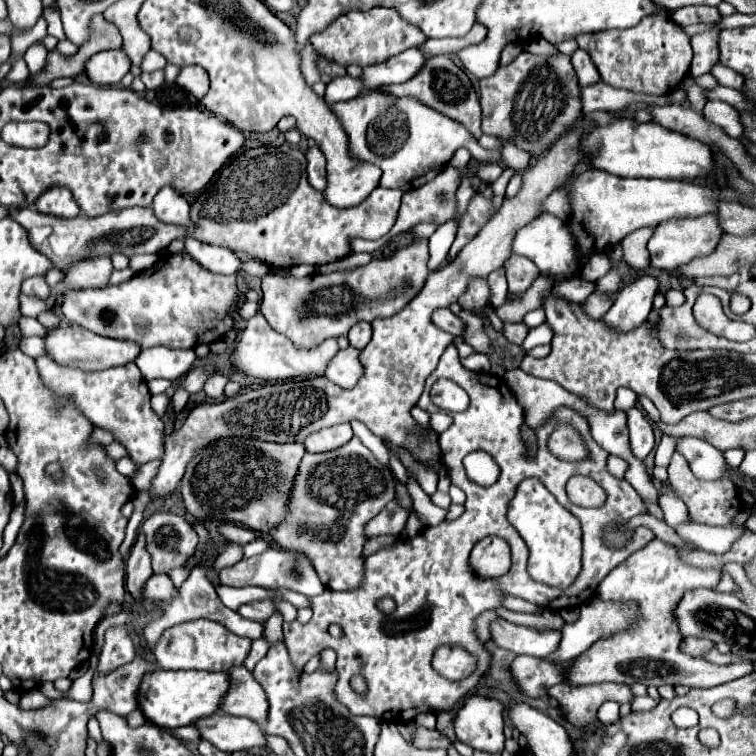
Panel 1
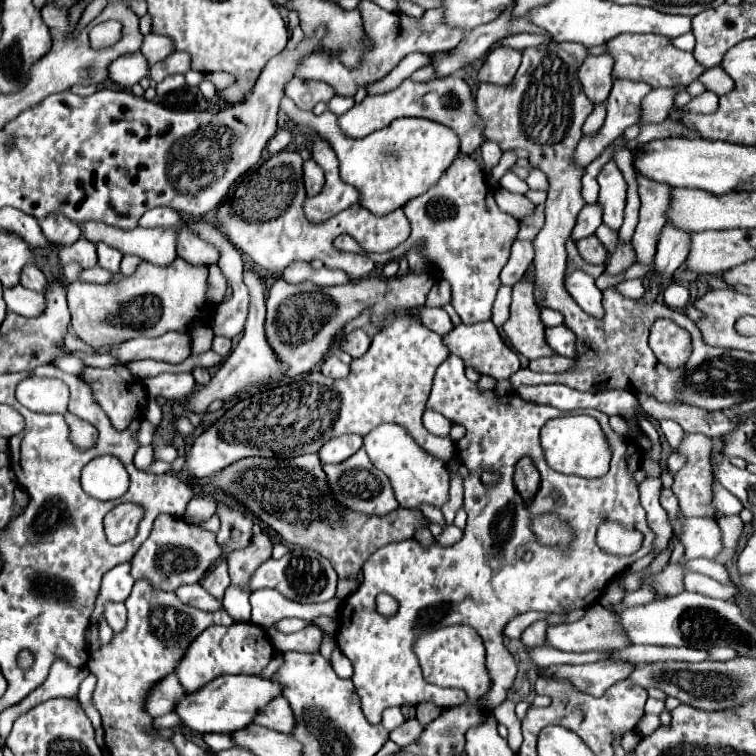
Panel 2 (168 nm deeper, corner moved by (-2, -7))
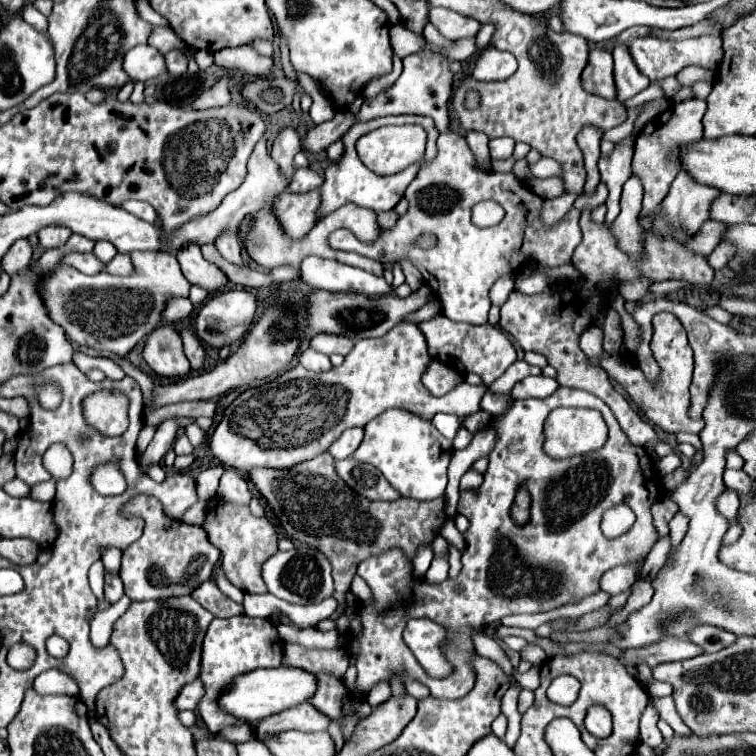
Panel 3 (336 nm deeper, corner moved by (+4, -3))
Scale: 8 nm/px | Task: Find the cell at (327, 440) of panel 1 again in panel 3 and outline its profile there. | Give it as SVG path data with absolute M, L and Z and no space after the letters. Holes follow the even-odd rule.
M361 427L345 429L345 433L341 433L341 437L329 447L329 453L335 459L347 459L349 455L355 453L355 449L359 447L361 441L363 441L363 429Z

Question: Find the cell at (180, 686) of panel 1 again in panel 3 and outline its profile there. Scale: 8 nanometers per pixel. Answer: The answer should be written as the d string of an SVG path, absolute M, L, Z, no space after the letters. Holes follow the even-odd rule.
M277 667L277 669L257 669L237 675L231 685L219 697L219 707L243 721L259 721L269 715L281 713L297 703L305 703L315 691L315 677L303 669Z

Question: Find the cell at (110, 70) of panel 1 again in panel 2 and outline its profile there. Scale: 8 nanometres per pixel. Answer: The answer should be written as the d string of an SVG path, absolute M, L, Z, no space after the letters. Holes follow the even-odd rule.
M135 51L131 55L123 55L109 65L109 79L113 83L117 83L119 87L129 89L147 75L149 75L149 63L141 51Z

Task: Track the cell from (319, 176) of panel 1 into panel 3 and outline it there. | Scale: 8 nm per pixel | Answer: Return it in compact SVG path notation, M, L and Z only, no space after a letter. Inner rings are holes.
M301 167L301 169L295 169L293 181L289 185L289 191L307 193L307 191L317 189L321 185L323 185L323 177L319 173L315 173L311 167Z

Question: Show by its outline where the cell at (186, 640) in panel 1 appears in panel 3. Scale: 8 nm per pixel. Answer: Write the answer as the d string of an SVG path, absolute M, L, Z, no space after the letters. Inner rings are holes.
M235 615L229 619L211 621L211 625L205 633L205 639L203 639L201 673L199 673L199 679L205 685L205 695L201 697L197 711L213 735L227 725L245 723L241 719L235 719L235 717L223 713L217 707L217 699L223 693L223 689L231 683L231 679L239 673L247 673L247 671L253 671L259 667L279 667L281 653L283 653L283 643L279 639L275 625L269 619L253 619L253 617L245 617L245 615ZM273 649L275 649L275 653L273 653Z

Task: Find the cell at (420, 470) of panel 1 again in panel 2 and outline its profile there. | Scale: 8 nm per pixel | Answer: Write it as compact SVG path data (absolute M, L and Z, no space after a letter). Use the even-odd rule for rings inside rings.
M395 423L377 425L371 433L365 435L363 449L367 451L371 463L389 477L393 493L401 507L417 509L423 503L443 507L447 503L447 499L449 499L449 469L447 469L447 465L439 457L423 451L415 443L415 439L407 433L405 427L395 425Z

